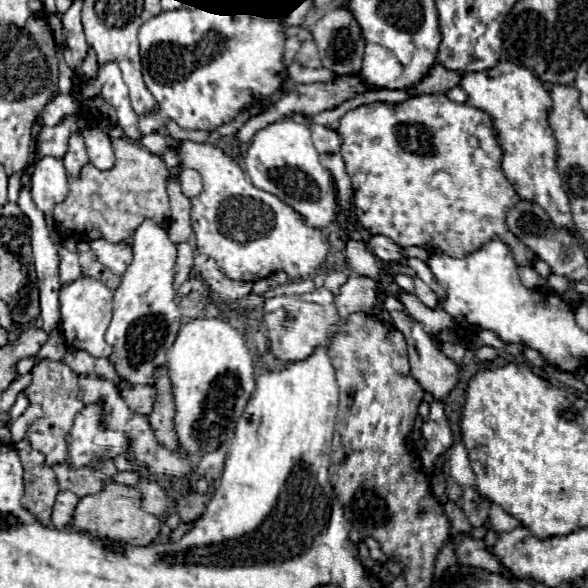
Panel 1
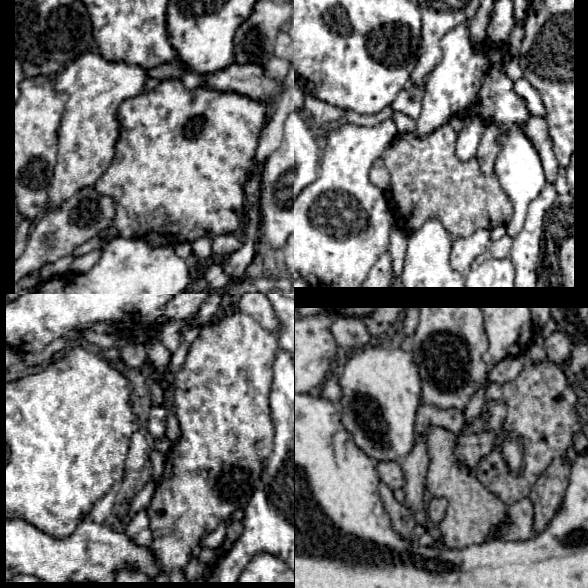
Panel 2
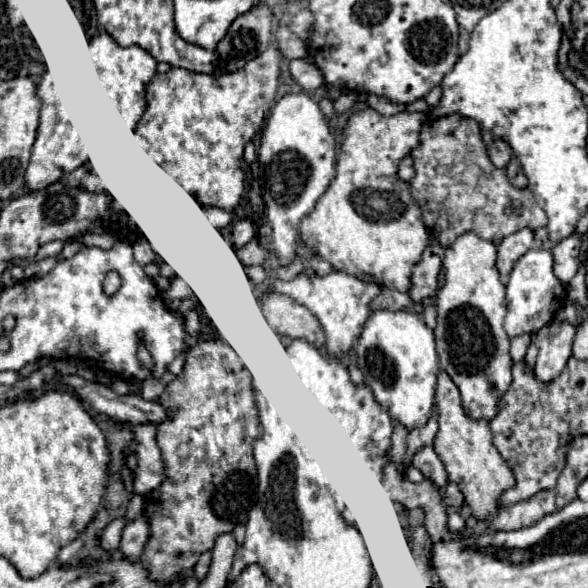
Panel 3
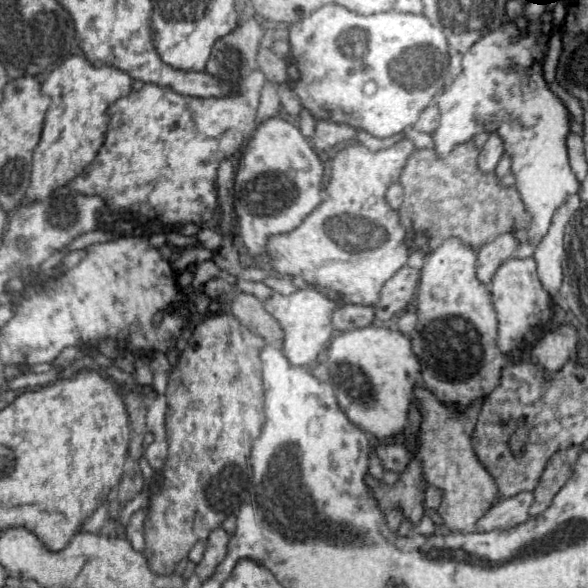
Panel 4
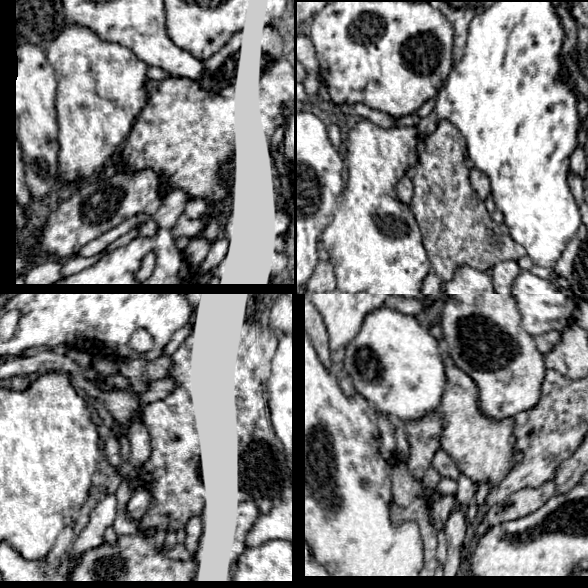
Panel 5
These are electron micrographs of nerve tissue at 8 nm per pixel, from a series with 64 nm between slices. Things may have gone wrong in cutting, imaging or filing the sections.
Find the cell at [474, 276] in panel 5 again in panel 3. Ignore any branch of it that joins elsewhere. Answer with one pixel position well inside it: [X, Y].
[473, 348]

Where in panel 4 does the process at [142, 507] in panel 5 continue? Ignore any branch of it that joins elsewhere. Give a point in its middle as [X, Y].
[135, 528]

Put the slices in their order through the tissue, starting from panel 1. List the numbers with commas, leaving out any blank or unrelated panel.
1, 2, 4, 3, 5

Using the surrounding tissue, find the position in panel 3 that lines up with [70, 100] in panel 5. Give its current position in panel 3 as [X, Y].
[56, 116]

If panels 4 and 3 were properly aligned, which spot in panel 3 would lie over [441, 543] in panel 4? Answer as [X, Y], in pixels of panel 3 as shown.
[466, 538]

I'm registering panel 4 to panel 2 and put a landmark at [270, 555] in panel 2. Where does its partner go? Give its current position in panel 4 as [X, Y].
[254, 566]

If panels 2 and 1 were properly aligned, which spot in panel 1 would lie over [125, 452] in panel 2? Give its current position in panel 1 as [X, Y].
[474, 465]

